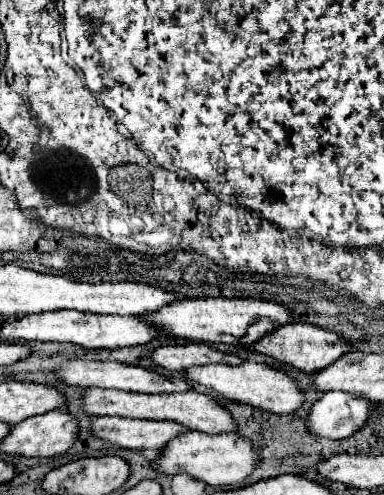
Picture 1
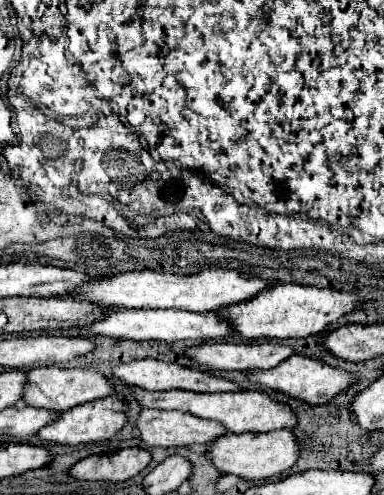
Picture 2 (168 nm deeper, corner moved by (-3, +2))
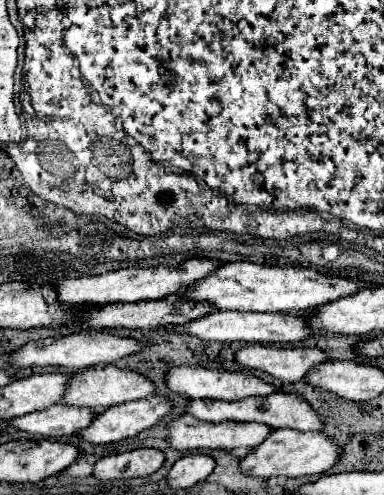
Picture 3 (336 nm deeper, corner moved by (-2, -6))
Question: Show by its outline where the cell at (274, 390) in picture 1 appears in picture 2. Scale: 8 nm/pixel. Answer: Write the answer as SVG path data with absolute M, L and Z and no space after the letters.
M300 354L290 356L278 368L272 368L272 370L266 370L266 372L246 372L246 376L252 382L258 382L260 386L284 392L284 394L294 396L298 400L304 400L312 406L330 402L336 394L346 392L350 386L354 386L358 382L358 378L344 368L332 368L332 366L328 366L328 364L324 364L316 358L308 358L308 356L300 356Z

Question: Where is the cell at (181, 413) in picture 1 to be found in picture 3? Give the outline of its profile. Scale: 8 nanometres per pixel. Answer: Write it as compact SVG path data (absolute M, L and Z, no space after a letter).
M273 392L269 396L251 396L247 400L239 400L239 402L223 402L223 400L189 400L185 406L187 414L199 418L199 420L207 420L207 422L259 422L265 424L269 428L293 428L293 430L301 430L301 432L313 432L313 430L321 430L323 422L321 418L313 412L313 408L299 396L293 394L283 394L283 392Z

